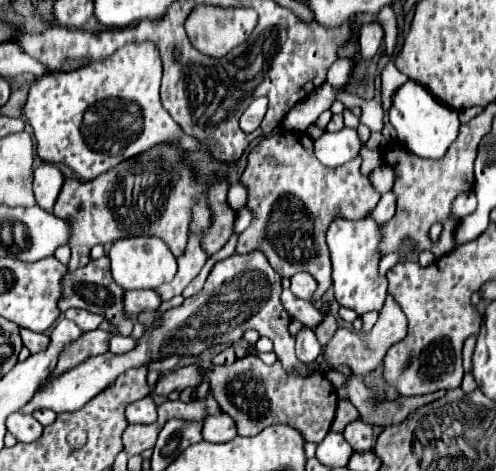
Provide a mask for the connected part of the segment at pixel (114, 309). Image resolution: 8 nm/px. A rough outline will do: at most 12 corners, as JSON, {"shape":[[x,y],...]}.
{"shape":[[108,257],[70,271],[60,311],[86,309],[132,333]]}

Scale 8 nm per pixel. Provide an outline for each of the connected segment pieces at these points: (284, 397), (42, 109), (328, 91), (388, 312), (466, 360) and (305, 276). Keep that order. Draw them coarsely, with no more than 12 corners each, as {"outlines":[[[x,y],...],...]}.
{"outlines":[[[256,355],[192,363],[154,393],[208,381],[240,435],[286,423],[330,431],[338,395],[322,373],[288,375]],[[134,43],[48,71],[24,113],[38,155],[90,181],[184,135]],[[324,83],[284,117],[286,131],[304,133],[332,107],[338,89]],[[398,305],[382,307],[370,333],[338,327],[324,361],[364,377],[406,337]],[[468,337],[463,345],[464,372],[472,369],[472,354],[476,337]],[[296,273],[292,293],[312,299],[318,283],[310,273]]]}

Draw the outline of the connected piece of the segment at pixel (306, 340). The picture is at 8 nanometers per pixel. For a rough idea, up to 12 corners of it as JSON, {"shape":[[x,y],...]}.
{"shape":[[310,329],[296,335],[300,361],[314,361],[322,347]]}

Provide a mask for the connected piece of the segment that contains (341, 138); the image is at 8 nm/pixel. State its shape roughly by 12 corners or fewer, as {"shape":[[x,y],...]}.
{"shape":[[342,127],[316,139],[314,151],[326,167],[358,157],[356,129]]}

